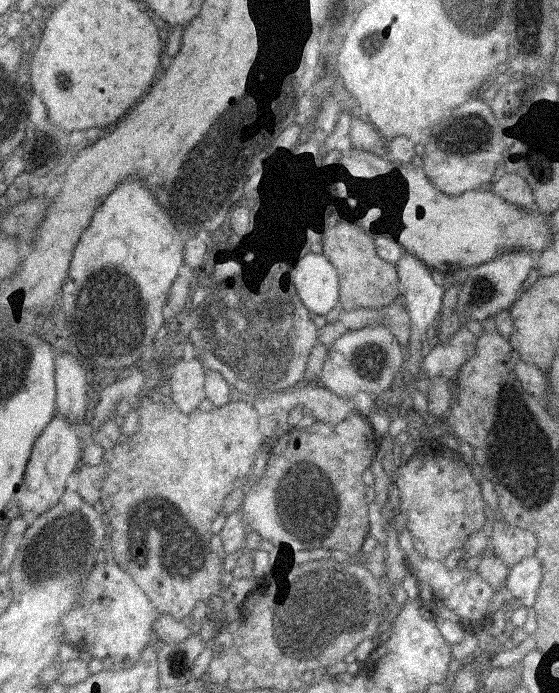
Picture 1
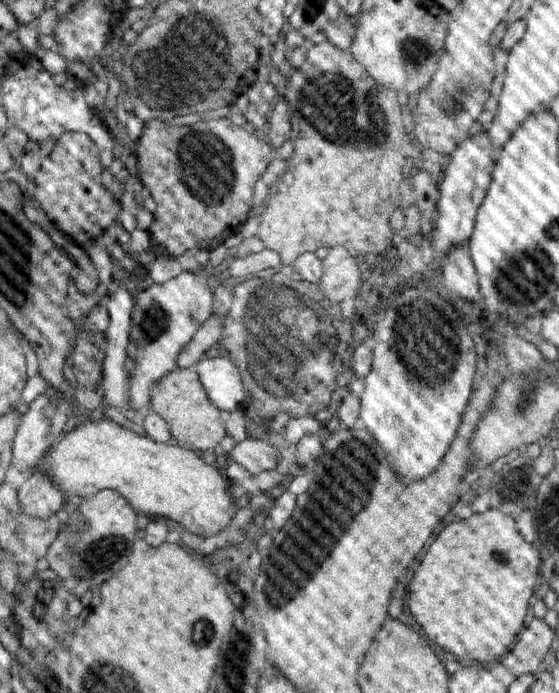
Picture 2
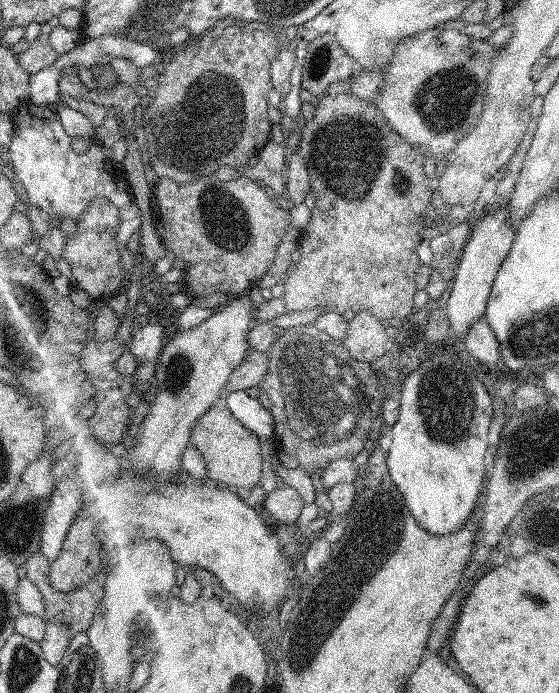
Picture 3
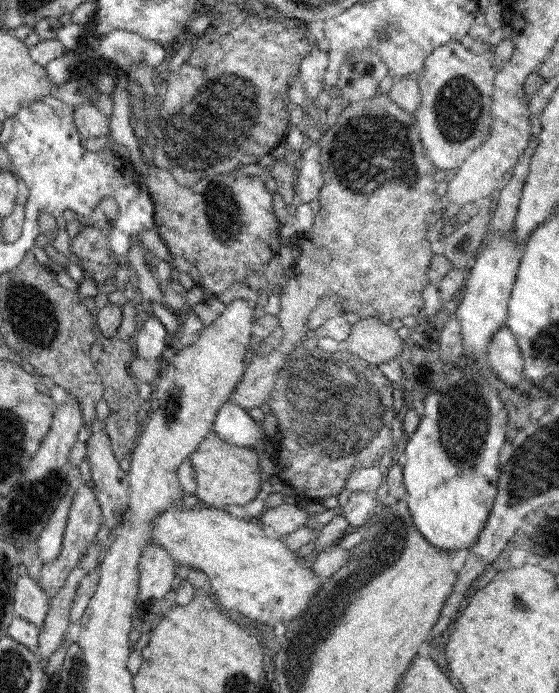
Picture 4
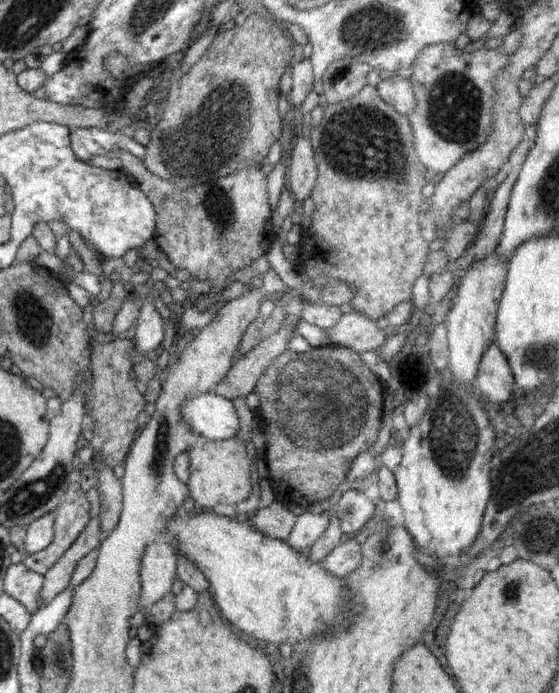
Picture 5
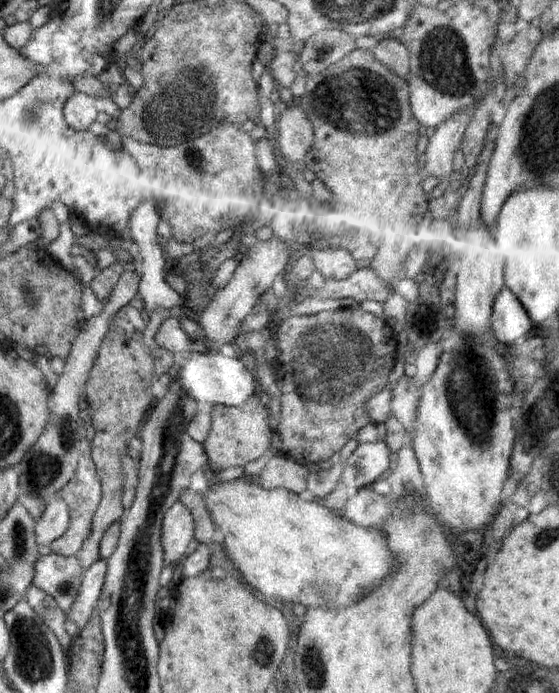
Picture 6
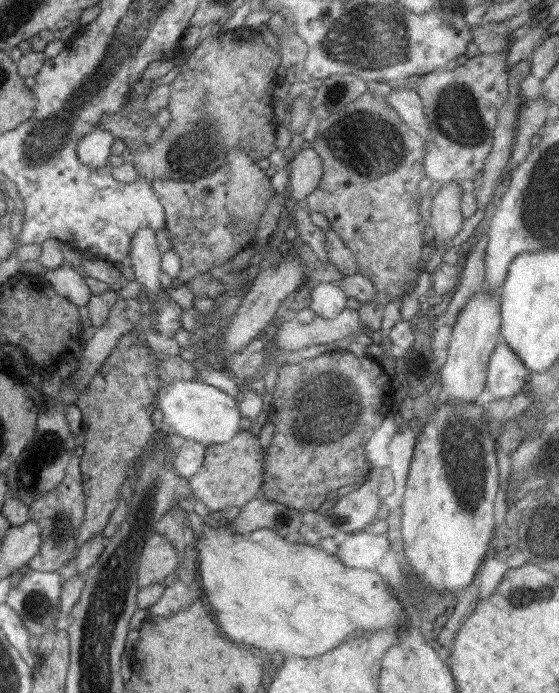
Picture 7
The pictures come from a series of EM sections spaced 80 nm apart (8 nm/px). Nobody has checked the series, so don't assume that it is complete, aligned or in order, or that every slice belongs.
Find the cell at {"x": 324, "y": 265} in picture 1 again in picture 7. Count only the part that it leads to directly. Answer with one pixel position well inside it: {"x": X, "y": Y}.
{"x": 195, "y": 411}

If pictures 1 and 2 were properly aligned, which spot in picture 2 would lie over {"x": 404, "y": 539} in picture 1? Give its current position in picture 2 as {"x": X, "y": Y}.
{"x": 108, "y": 146}

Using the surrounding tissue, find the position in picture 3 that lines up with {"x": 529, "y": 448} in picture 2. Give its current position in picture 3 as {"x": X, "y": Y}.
{"x": 557, "y": 492}

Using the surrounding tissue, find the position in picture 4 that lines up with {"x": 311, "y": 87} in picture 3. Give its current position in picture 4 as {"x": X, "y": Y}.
{"x": 345, "y": 86}

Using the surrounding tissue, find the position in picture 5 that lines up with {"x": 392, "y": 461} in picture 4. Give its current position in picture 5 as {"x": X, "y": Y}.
{"x": 382, "y": 460}

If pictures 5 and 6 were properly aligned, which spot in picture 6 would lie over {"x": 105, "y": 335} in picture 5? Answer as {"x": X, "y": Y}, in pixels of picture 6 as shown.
{"x": 108, "y": 307}

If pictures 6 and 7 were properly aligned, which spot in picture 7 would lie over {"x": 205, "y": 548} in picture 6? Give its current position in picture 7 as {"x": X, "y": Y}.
{"x": 181, "y": 586}

